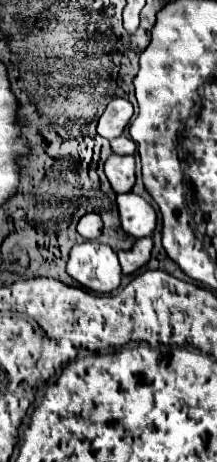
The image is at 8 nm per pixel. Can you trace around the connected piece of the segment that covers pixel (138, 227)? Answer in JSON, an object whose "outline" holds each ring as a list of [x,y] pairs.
{"outline":[[[135,193],[117,195],[117,209],[121,217],[121,227],[133,237],[149,237],[155,231],[155,209]]]}

